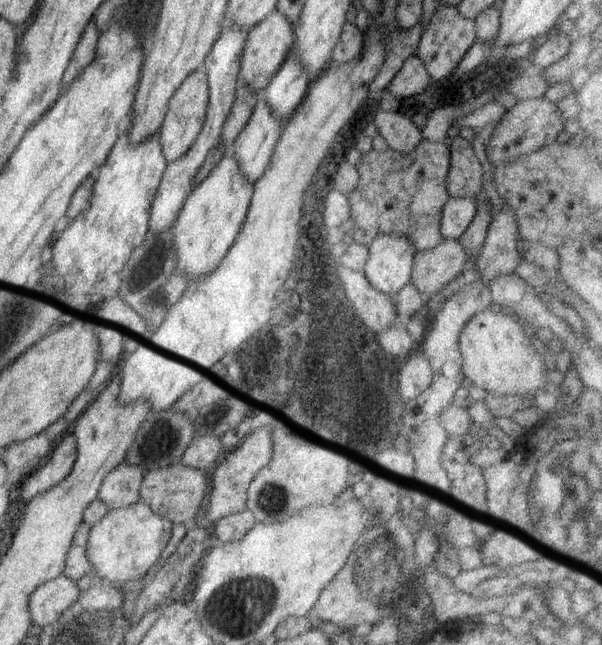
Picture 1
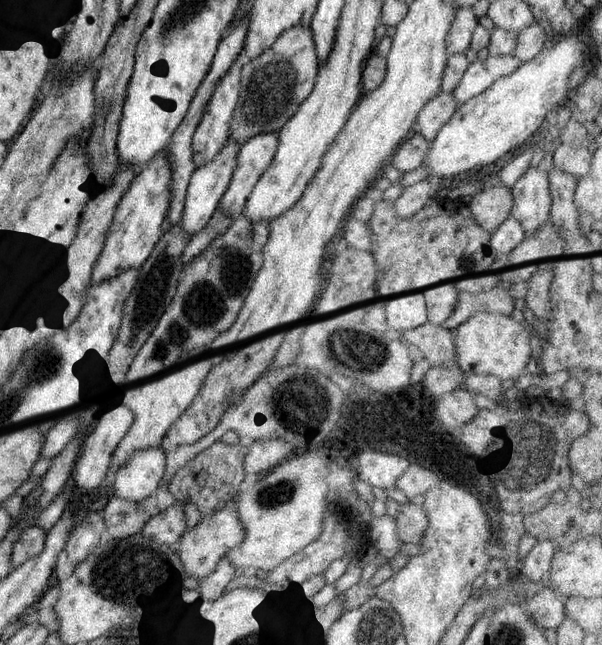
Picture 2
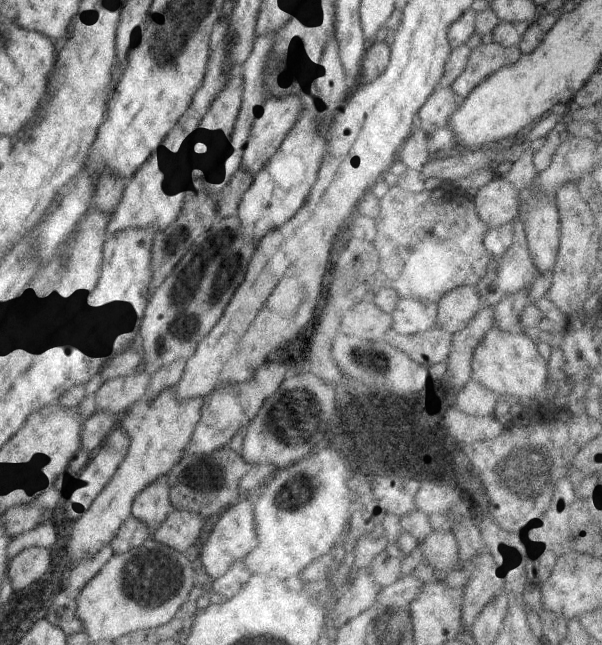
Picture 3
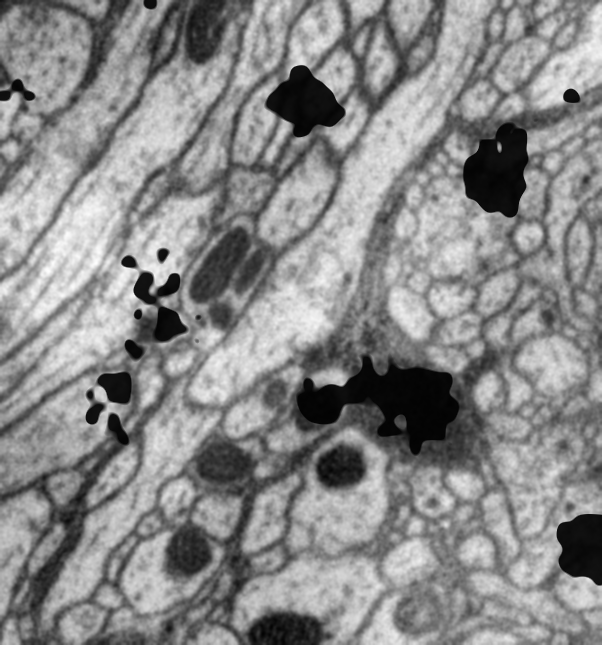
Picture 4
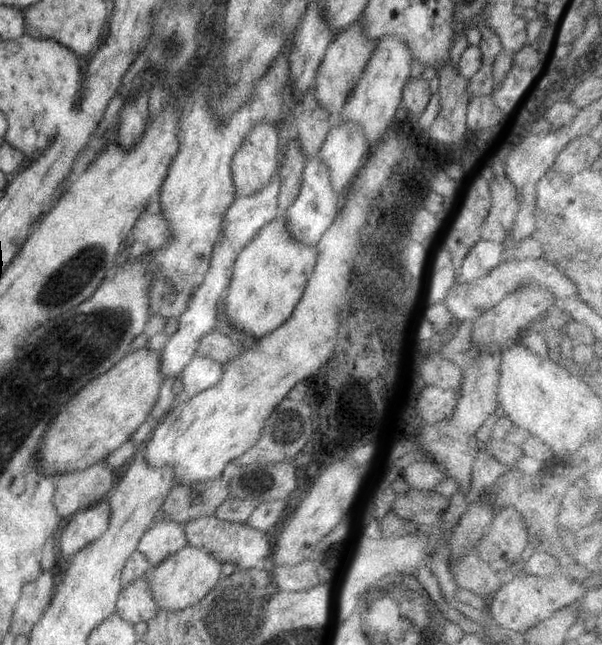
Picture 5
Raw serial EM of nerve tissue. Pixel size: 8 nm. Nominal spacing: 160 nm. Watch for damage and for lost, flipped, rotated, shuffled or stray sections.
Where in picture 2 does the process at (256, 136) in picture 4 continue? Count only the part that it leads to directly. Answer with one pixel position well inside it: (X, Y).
(214, 130)

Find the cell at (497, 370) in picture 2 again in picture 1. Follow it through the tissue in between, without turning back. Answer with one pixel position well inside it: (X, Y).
(495, 353)

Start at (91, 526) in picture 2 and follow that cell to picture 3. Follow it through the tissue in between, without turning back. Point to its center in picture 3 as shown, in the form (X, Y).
(82, 572)

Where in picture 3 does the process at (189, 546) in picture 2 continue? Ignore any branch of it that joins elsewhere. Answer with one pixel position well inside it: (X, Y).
(234, 536)

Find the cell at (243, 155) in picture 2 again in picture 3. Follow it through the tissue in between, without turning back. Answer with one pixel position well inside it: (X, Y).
(274, 121)

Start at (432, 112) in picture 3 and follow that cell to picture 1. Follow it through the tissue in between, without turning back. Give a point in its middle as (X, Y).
(412, 80)

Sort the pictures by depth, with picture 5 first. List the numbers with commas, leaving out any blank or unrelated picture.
5, 1, 4, 3, 2

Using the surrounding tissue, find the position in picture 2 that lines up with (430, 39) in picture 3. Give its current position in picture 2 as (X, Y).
(433, 50)

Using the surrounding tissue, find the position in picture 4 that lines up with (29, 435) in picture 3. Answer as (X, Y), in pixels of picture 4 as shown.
(55, 413)

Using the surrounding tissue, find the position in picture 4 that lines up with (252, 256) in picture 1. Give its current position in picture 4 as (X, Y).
(326, 268)

